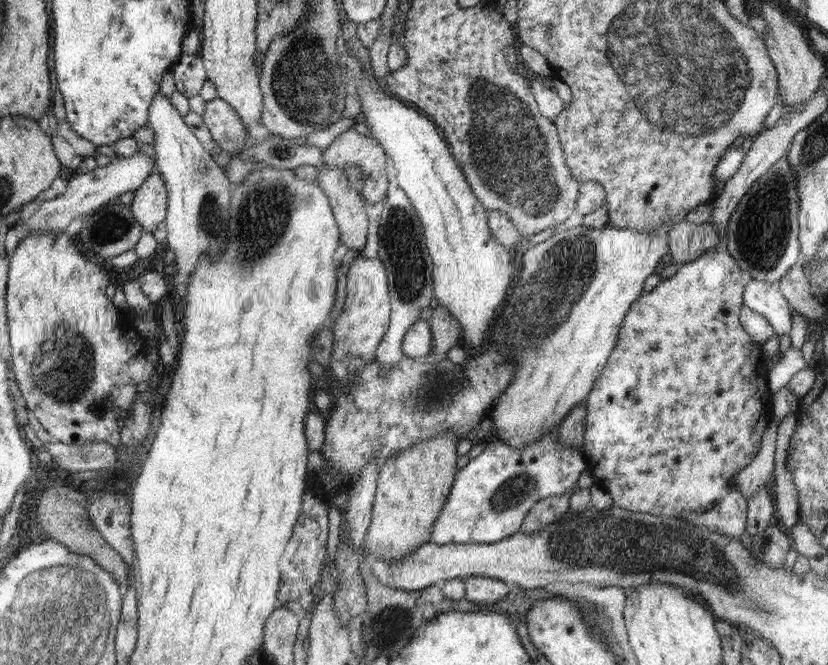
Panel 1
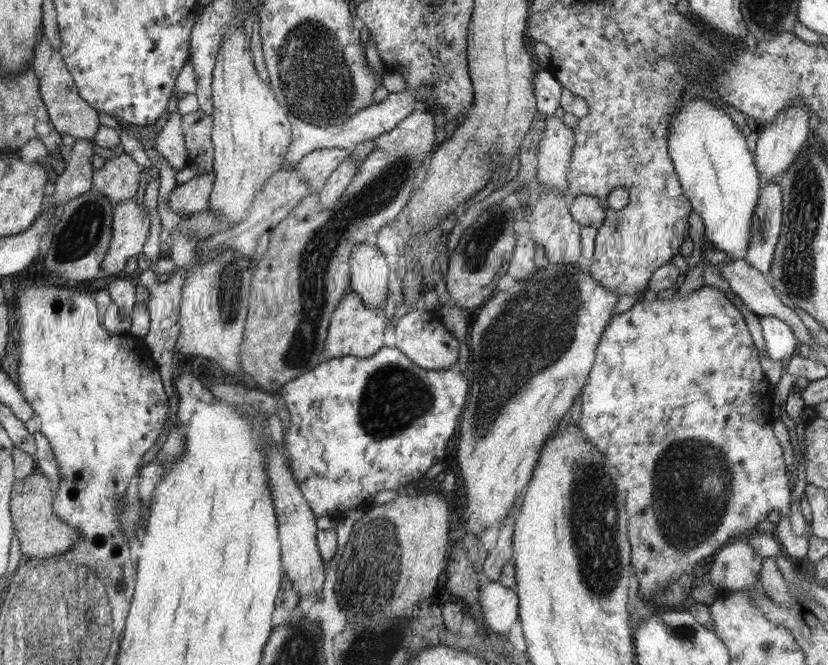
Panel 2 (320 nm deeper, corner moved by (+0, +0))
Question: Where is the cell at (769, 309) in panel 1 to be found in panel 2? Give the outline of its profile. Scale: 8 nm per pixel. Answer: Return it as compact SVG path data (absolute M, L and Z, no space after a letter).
M760 315L760 324L767 357L782 361L791 359L799 340L786 322L775 316Z

